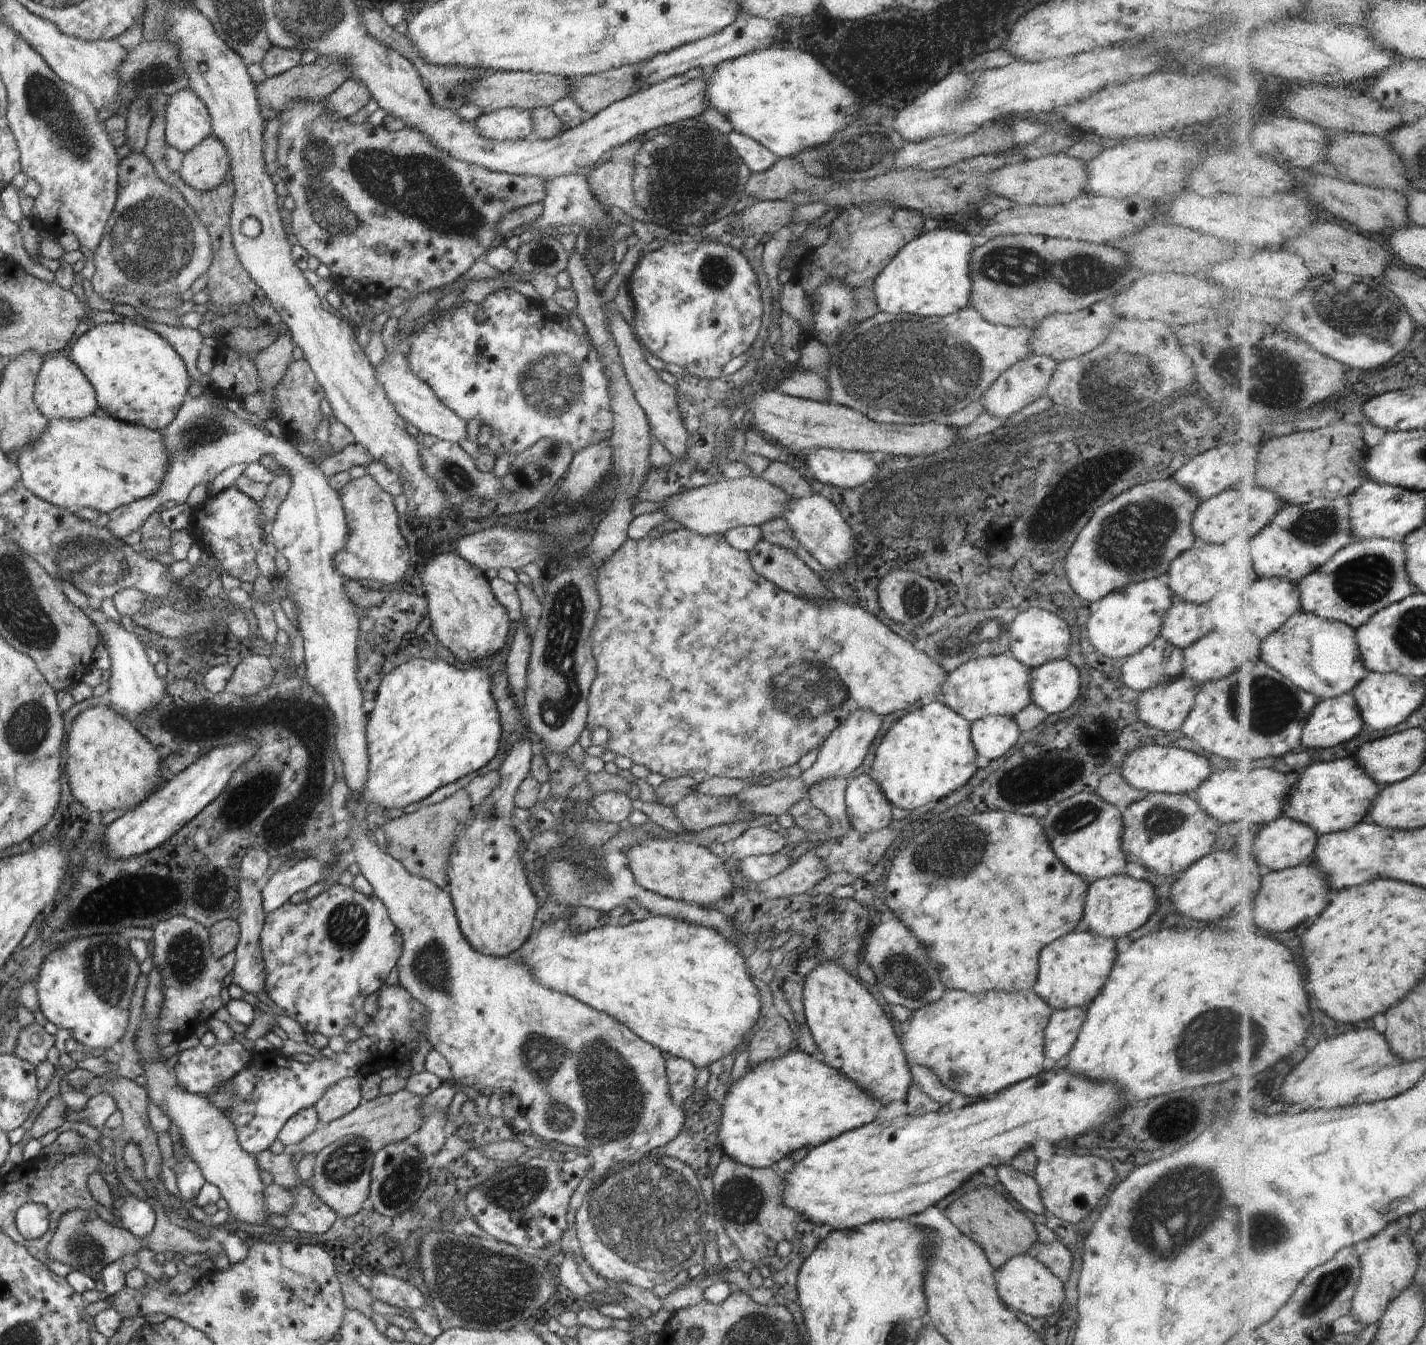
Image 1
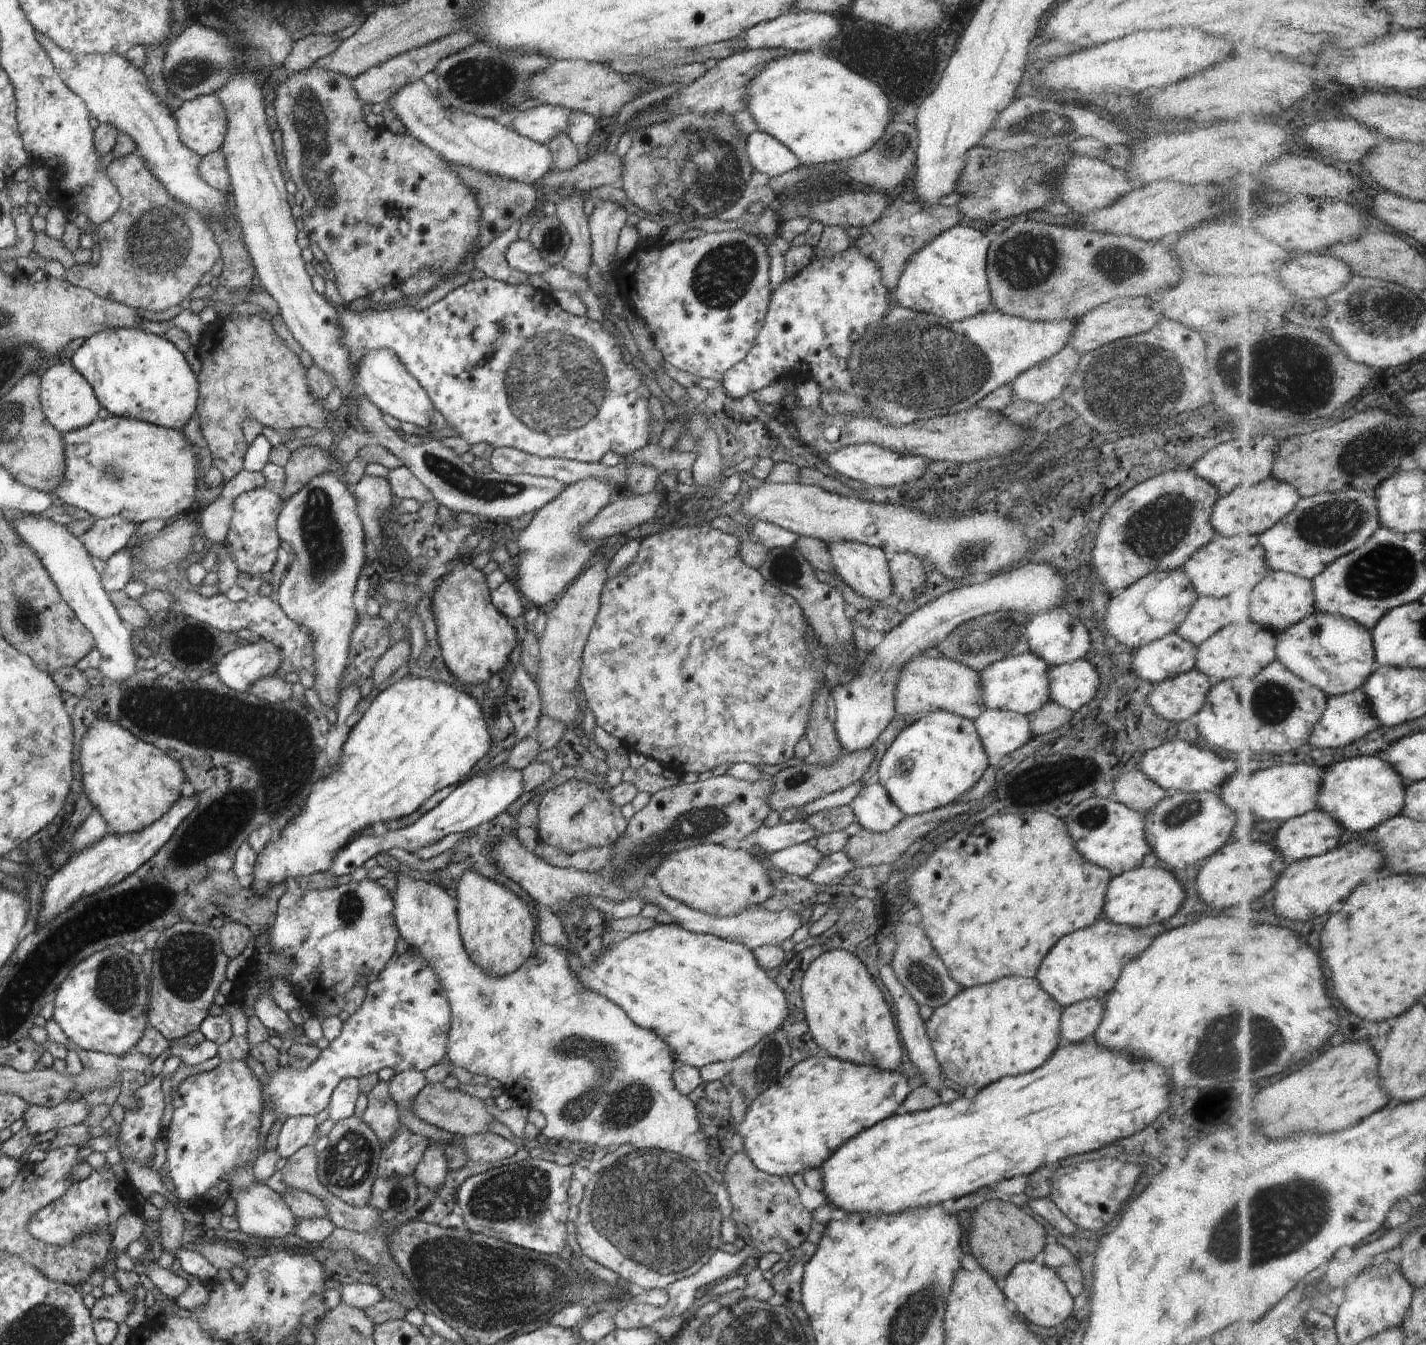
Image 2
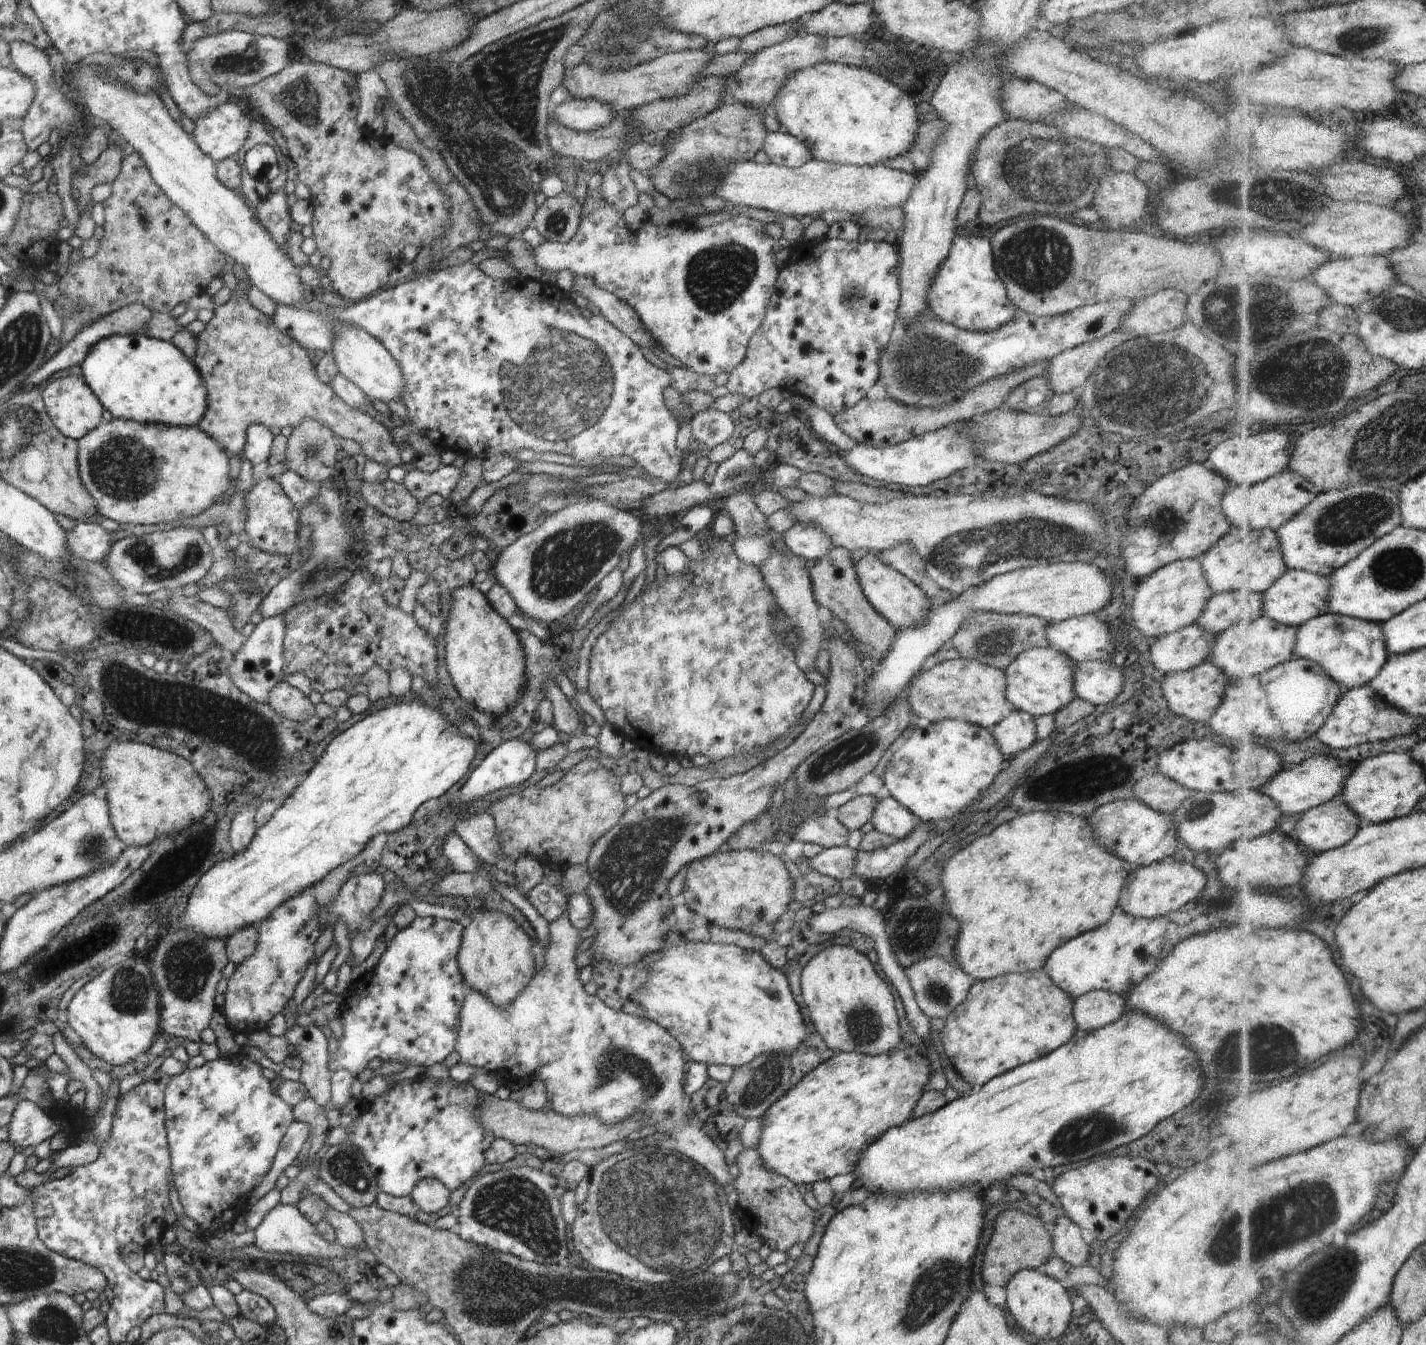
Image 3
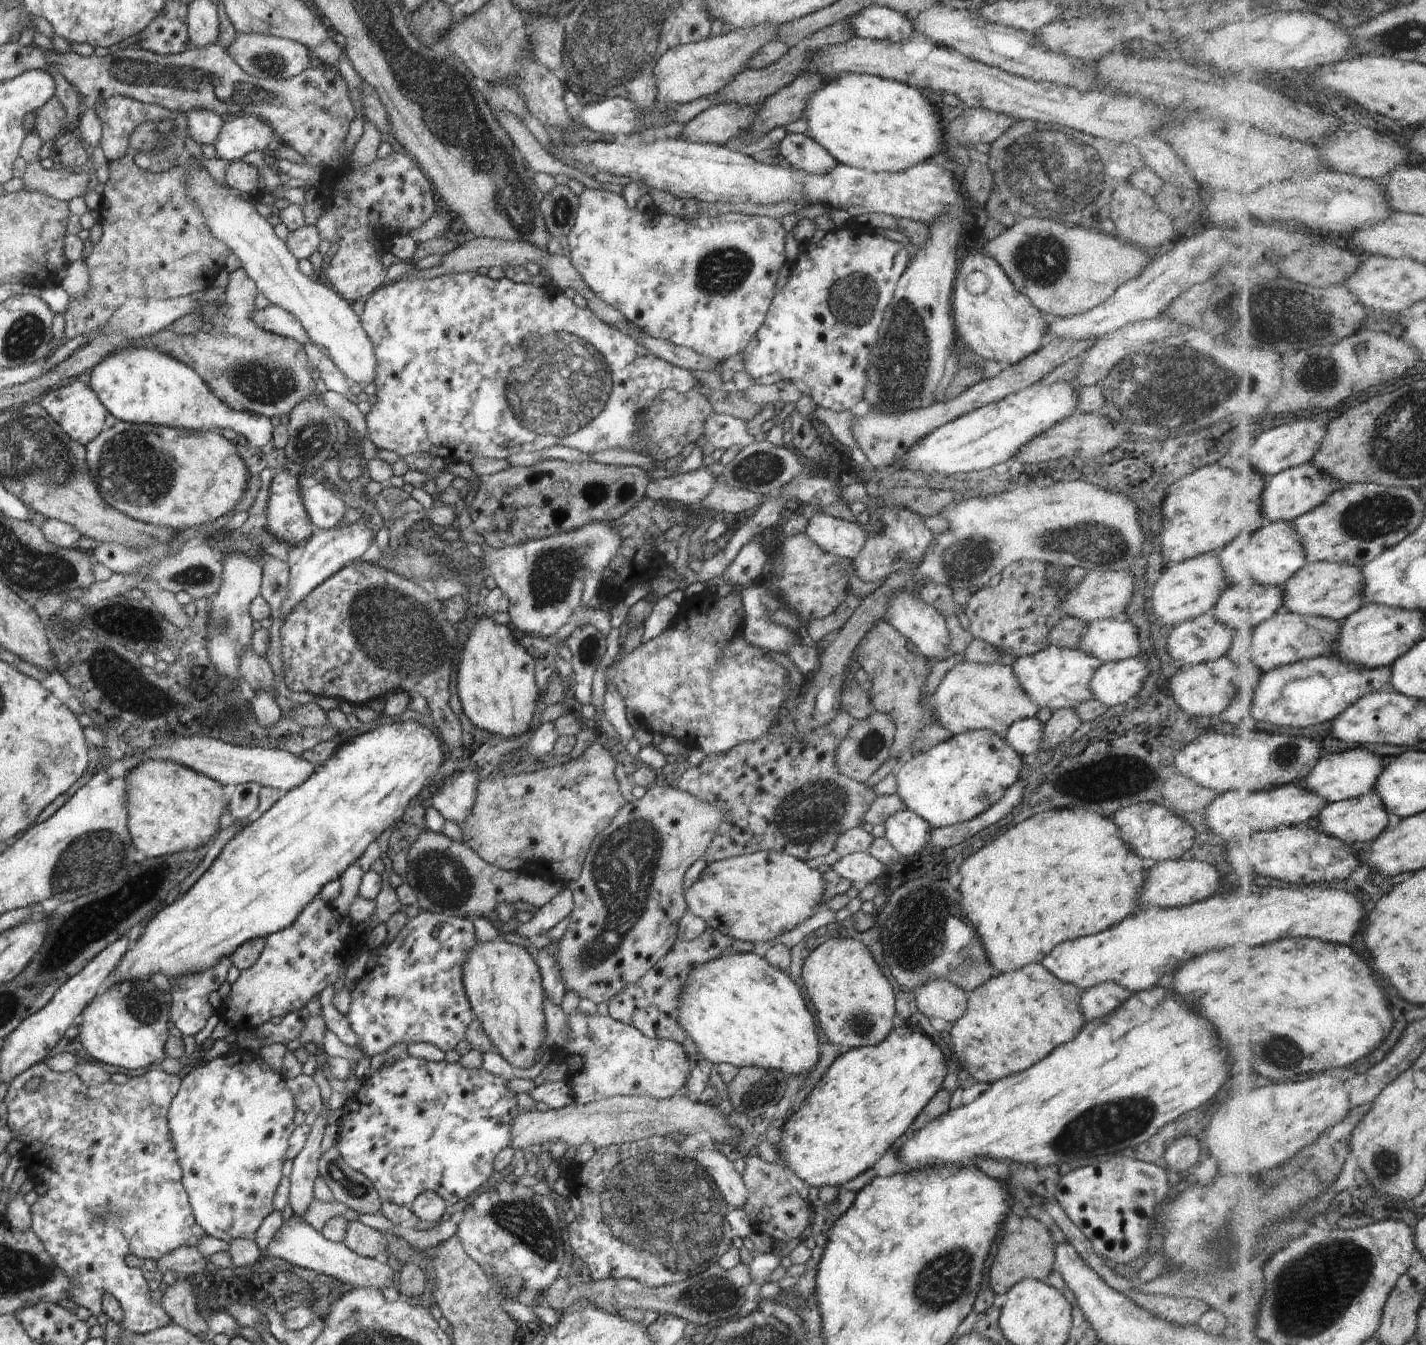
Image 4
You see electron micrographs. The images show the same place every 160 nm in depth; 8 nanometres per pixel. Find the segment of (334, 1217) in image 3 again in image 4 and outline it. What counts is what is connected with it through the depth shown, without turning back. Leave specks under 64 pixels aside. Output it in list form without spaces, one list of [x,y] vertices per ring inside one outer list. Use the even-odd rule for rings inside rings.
[[[359,1220],[348,1222],[342,1243],[359,1256],[376,1259],[380,1254],[387,1255],[385,1236],[379,1230],[370,1228]]]

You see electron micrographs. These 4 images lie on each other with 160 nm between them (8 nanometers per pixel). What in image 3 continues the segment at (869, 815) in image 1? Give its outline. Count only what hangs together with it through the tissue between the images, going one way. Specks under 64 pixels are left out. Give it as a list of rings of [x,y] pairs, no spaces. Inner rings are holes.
[[[887,793],[879,796],[871,822],[876,831],[897,841],[904,840],[920,824],[915,814]]]

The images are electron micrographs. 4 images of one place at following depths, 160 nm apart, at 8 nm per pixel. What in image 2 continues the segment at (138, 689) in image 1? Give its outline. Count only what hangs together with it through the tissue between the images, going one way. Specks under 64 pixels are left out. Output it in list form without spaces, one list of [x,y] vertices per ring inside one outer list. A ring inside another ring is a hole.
[[[18,509],[2,511],[4,520],[41,560],[50,574],[58,592],[75,612],[78,620],[92,633],[96,647],[101,654],[100,674],[110,677],[114,682],[122,682],[132,676],[136,668],[136,656],[132,651],[131,628],[120,618],[109,594],[100,582],[100,570],[93,564],[93,558],[85,546],[72,535],[65,525],[43,518],[35,513],[23,515]]]

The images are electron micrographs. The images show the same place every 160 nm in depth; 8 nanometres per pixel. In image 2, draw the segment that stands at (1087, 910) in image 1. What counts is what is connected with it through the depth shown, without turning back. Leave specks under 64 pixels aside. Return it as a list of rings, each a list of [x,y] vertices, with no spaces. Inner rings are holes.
[[[1140,865],[1111,878],[1103,908],[1104,918],[1119,925],[1144,929],[1145,926],[1161,923],[1174,916],[1178,908],[1184,904],[1184,900],[1186,900],[1186,892],[1174,873],[1160,867]]]

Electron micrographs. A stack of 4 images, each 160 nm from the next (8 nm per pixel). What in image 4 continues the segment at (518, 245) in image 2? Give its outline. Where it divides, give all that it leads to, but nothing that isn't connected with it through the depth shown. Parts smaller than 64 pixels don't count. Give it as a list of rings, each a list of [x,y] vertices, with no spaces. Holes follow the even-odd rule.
[[[585,189],[579,196],[579,207],[576,211],[574,231],[570,235],[572,264],[577,268],[582,280],[596,293],[596,296],[606,304],[613,306],[621,312],[634,326],[642,332],[654,337],[664,339],[671,343],[689,348],[704,355],[707,359],[726,362],[730,357],[746,351],[750,340],[764,324],[766,316],[776,294],[778,273],[785,263],[786,230],[781,226],[780,220],[759,215],[744,215],[741,213],[727,213],[718,216],[700,216],[697,221],[686,220],[671,214],[647,214],[646,212],[631,209],[621,194],[611,191]]]

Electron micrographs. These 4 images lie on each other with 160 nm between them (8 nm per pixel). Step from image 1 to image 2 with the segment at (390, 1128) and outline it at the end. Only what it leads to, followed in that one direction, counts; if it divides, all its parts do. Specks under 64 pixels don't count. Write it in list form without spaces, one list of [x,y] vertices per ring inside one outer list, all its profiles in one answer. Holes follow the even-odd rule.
[[[426,1083],[426,1086],[415,1098],[413,1111],[415,1115],[436,1128],[442,1128],[460,1137],[469,1137],[475,1134],[487,1133],[492,1126],[492,1121],[496,1120],[487,1109],[485,1100],[464,1093],[459,1088],[449,1089],[443,1083]]]

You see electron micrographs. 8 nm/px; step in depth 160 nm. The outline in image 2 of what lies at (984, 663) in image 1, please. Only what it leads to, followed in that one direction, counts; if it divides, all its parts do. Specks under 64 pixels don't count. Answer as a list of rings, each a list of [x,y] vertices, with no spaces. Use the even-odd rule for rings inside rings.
[[[1029,650],[996,661],[980,672],[983,705],[988,709],[1014,711],[1022,716],[1039,711],[1044,705],[1052,703],[1048,678],[1050,668],[1050,665]]]

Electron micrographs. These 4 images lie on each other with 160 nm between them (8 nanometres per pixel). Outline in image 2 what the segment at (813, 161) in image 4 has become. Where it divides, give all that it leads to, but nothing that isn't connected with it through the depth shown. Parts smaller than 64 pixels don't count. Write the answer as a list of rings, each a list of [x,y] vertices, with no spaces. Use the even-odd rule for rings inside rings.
[[[760,129],[746,135],[745,140],[753,170],[776,178],[801,165],[798,157],[786,145]]]

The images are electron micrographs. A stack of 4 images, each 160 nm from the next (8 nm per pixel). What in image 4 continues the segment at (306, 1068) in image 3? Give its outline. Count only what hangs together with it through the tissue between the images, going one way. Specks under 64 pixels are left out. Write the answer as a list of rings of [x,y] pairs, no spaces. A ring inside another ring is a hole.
[[[320,1110],[311,1125],[311,1132],[304,1149],[296,1156],[290,1178],[290,1208],[293,1216],[304,1218],[313,1198],[314,1181],[319,1175],[318,1162],[322,1156],[321,1142],[327,1128],[326,1111]]]

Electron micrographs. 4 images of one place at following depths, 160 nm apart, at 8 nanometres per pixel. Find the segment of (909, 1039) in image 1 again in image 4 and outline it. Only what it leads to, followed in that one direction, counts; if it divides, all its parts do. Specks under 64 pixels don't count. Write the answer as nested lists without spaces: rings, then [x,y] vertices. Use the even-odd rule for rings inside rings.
[[[1041,963],[1028,964],[1013,972],[996,974],[991,980],[967,994],[967,1009],[964,1016],[952,1023],[949,1033],[959,1061],[976,1080],[988,1084],[1024,1072],[1038,1060],[1046,1058],[1054,1048],[1074,1040],[1081,1031],[1086,1024],[1081,1011],[1082,992],[1083,990],[1074,988],[1072,984],[1058,980]]]

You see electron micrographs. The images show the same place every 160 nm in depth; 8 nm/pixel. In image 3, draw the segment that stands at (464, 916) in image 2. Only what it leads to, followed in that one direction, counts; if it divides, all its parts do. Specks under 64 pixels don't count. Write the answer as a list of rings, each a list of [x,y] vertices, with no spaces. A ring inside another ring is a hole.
[[[488,908],[474,911],[468,914],[468,918],[470,922],[462,932],[458,968],[469,989],[486,994],[498,1008],[506,1008],[532,980],[537,946],[517,921],[505,912]]]

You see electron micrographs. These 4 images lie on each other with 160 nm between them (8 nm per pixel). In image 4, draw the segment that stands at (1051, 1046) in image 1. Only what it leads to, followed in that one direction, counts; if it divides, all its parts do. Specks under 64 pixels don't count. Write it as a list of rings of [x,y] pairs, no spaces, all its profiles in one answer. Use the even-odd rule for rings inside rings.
[[[1098,984],[1080,994],[1081,1011],[1086,1022],[1109,1015],[1132,996],[1118,984]]]

